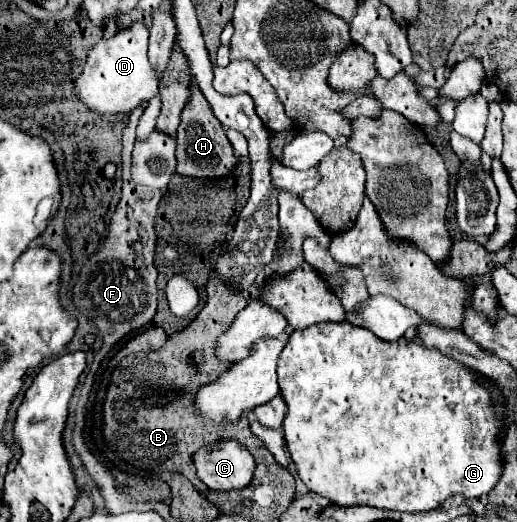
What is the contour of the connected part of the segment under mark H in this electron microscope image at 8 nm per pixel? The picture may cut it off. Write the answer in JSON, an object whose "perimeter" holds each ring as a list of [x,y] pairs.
{"perimeter":[[[196,83],[188,85],[190,99],[186,107],[180,113],[180,127],[176,137],[176,171],[180,175],[188,177],[202,177],[202,179],[220,179],[232,173],[232,167],[236,165],[236,157],[232,153],[232,145],[222,129],[222,123],[214,117],[210,103],[202,95]]]}

